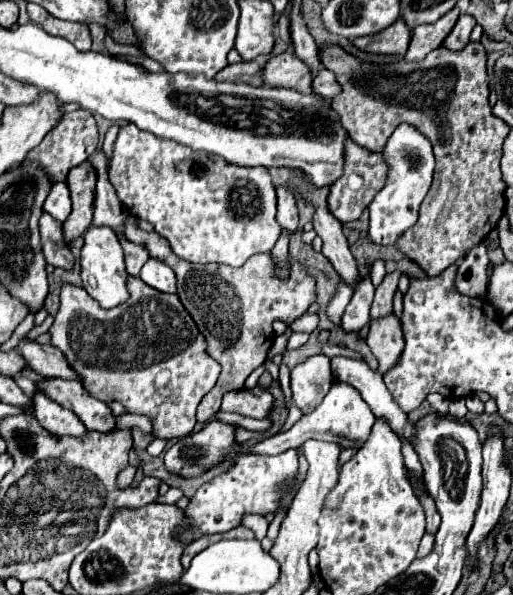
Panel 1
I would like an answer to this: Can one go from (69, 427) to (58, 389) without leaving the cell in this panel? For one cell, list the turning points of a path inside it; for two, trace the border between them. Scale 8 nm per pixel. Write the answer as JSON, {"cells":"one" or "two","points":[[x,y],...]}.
{"cells":"two","points":[[36,386],[43,389],[52,400],[74,412],[89,431]]}

